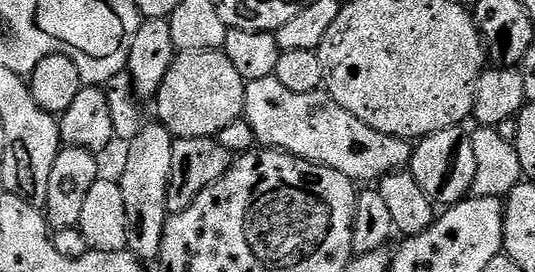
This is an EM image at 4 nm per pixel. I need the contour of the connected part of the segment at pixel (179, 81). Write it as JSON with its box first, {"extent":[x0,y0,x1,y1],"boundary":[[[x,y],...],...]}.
{"extent":[156,51,246,138],"boundary":[[[224,51],[182,52],[157,91],[156,119],[175,138],[216,138],[227,126],[244,117],[246,83]]]}

